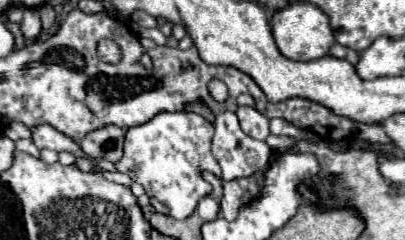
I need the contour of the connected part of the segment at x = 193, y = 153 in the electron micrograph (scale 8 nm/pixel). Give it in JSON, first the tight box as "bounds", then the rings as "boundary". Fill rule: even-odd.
{"bounds":[115,112,221,220],"boundary":[[[161,112],[155,118],[151,118],[147,124],[129,128],[125,134],[123,144],[123,156],[115,164],[115,168],[127,176],[131,176],[135,182],[139,182],[147,196],[157,198],[161,204],[165,204],[171,210],[171,216],[177,220],[183,220],[193,214],[199,198],[211,194],[211,184],[203,180],[203,172],[211,172],[215,176],[221,176],[221,168],[211,154],[211,140],[213,140],[213,124],[207,122],[203,116],[195,112]]]}

